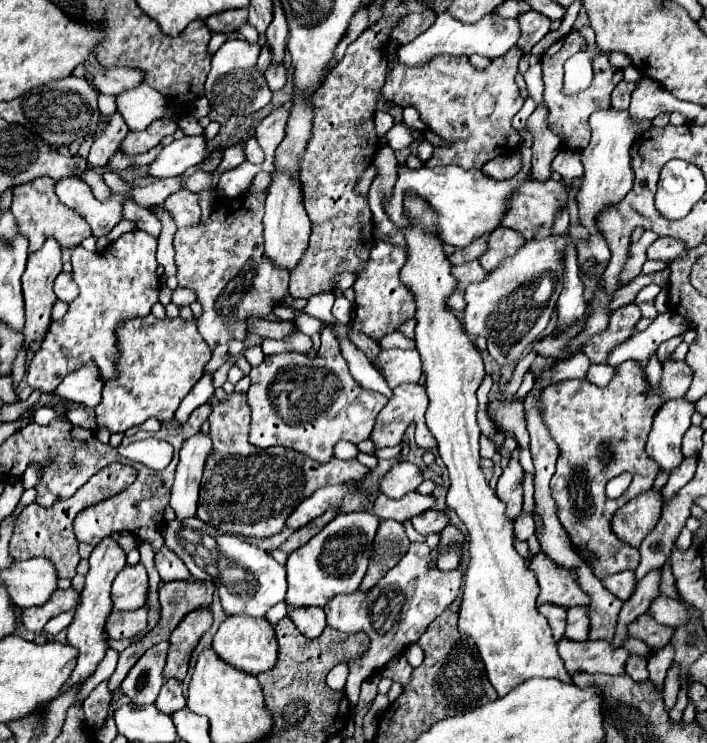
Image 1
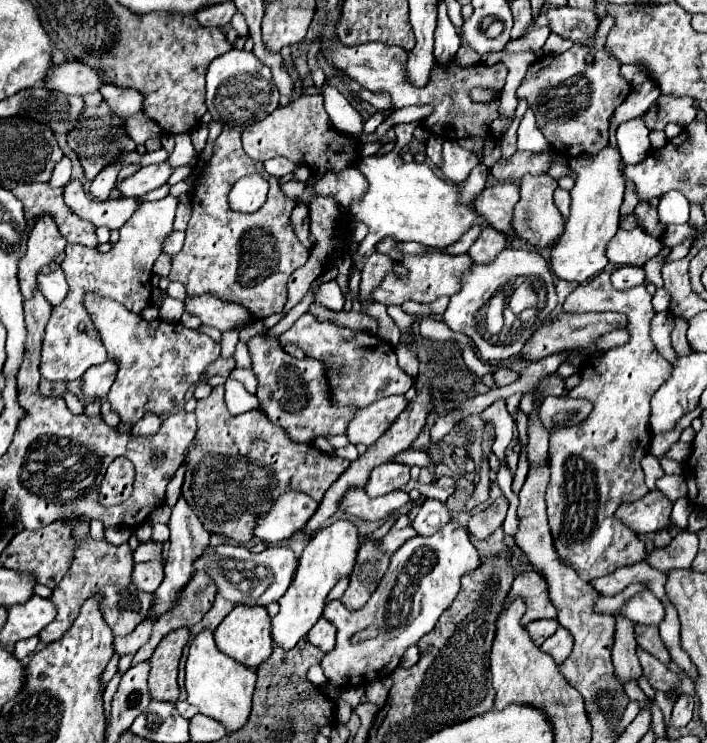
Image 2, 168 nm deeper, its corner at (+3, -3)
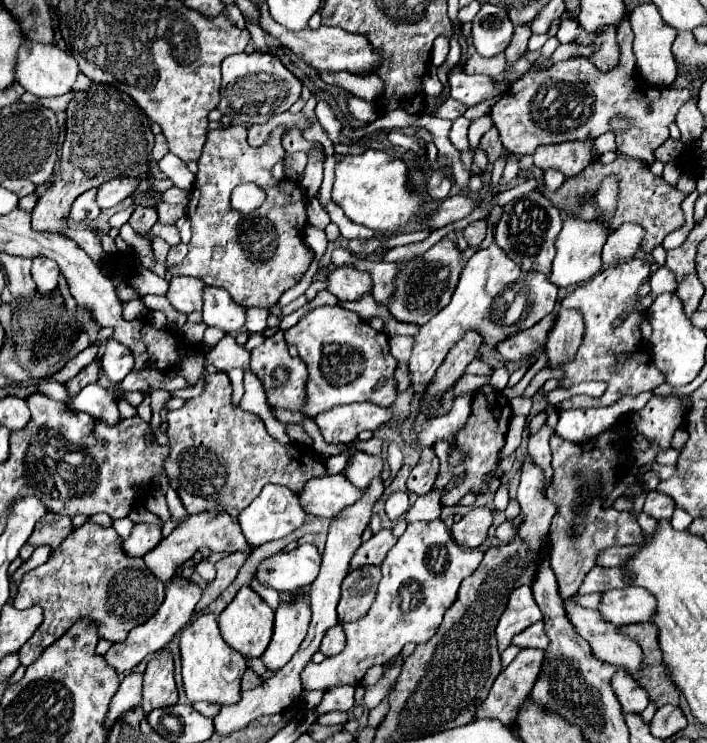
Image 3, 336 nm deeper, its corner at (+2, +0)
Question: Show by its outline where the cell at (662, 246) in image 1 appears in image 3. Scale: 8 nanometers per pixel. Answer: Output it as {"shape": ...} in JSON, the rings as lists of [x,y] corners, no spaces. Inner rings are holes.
{"shape":[[[626,223],[614,233],[608,235],[606,245],[602,249],[602,263],[614,265],[632,259],[640,251],[640,241],[644,237],[644,229],[640,225]]]}

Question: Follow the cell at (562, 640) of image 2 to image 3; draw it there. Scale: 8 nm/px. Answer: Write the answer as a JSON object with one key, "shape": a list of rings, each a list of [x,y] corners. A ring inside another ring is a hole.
{"shape":[[[522,649],[516,659],[502,669],[502,673],[496,677],[488,697],[484,699],[484,705],[480,705],[480,709],[476,709],[476,719],[498,719],[500,723],[514,727],[516,725],[516,713],[520,711],[520,705],[526,701],[538,673],[540,673],[540,665],[544,661],[544,651],[538,649]]]}

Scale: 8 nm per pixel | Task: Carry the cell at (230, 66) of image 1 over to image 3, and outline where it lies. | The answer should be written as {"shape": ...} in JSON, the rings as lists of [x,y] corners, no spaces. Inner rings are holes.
{"shape":[[[240,53],[230,55],[222,63],[222,87],[218,109],[230,115],[234,125],[264,123],[276,113],[288,111],[300,99],[300,81],[282,65],[276,55],[268,53]]]}

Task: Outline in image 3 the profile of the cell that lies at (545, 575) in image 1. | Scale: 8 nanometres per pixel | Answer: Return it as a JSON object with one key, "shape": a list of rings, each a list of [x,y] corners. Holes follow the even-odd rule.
{"shape":[[[528,585],[518,587],[510,599],[508,605],[496,625],[496,641],[498,641],[498,651],[502,653],[510,643],[512,637],[524,631],[526,627],[542,621],[542,613],[532,597],[532,591]]]}

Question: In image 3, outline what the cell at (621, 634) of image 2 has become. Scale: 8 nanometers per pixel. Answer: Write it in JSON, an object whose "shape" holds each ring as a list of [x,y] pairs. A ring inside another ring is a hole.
{"shape":[[[618,669],[614,679],[612,679],[612,689],[624,709],[624,715],[628,713],[642,713],[648,707],[648,693],[632,677],[628,675],[626,669]]]}

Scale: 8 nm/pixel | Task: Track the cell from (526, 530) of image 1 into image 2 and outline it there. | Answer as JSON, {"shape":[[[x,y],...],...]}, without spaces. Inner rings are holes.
{"shape":[[[505,400],[495,401],[481,413],[481,419],[484,423],[491,422],[495,426],[496,437],[492,451],[510,470],[506,462],[505,450],[513,439],[514,421],[507,410]]]}

